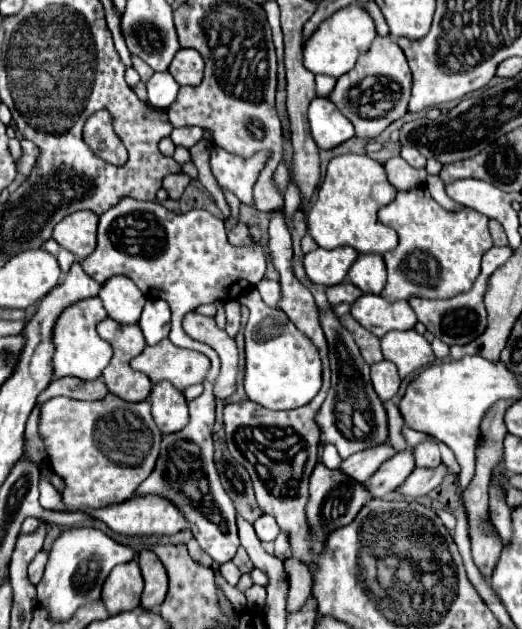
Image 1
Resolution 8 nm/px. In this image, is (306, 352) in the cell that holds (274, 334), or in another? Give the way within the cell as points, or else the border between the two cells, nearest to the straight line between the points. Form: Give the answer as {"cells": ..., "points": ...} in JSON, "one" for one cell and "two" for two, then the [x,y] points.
{"cells":"one","points":[[288,330],[307,350]]}

